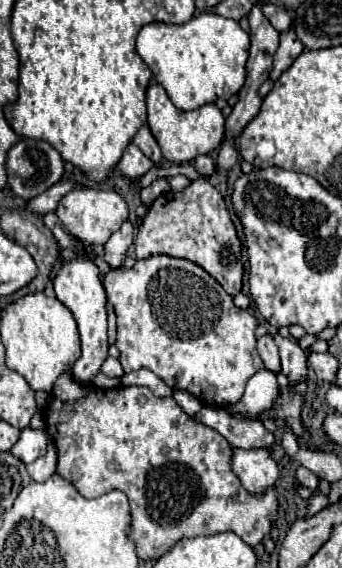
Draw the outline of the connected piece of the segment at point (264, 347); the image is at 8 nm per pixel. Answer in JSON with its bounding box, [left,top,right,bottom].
[257,334,281,374]

